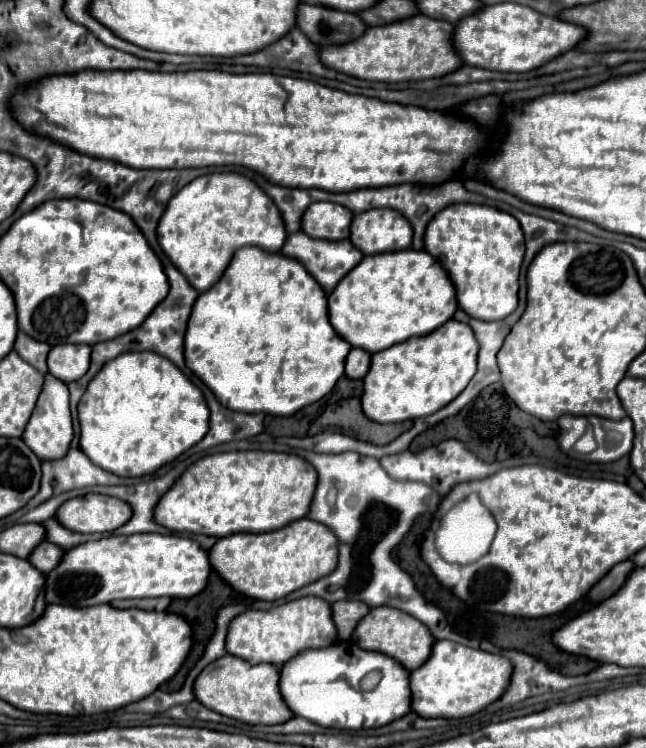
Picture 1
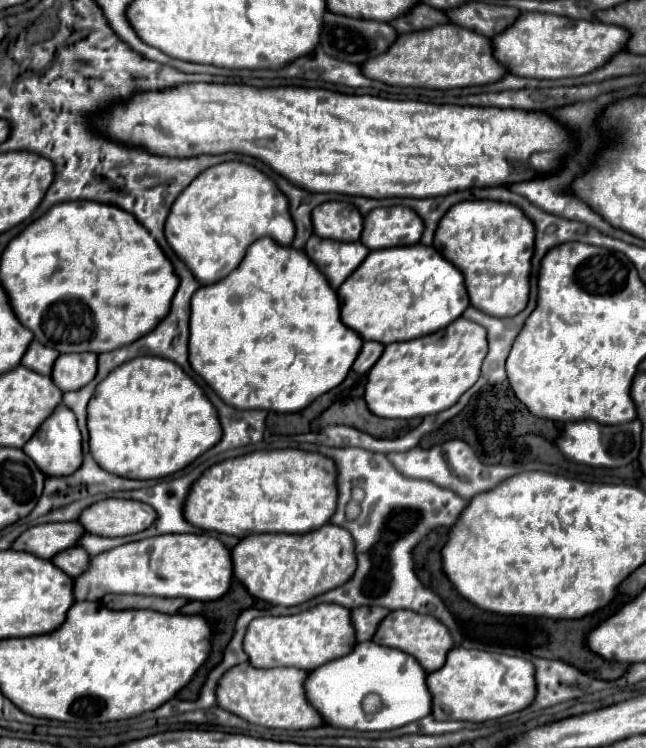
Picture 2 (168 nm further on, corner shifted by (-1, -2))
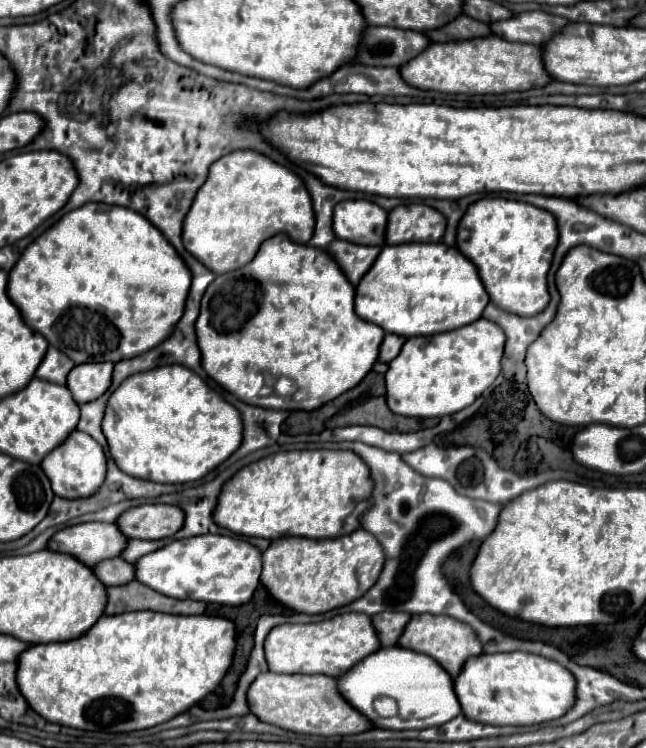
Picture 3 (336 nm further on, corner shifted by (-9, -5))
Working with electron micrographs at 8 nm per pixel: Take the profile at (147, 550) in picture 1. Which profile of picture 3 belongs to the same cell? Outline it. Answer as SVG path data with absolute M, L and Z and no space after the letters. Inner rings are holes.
M205 534L175 540L155 552L141 556L135 564L135 580L169 598L193 598L203 602L239 606L251 600L261 572L261 552L249 542Z

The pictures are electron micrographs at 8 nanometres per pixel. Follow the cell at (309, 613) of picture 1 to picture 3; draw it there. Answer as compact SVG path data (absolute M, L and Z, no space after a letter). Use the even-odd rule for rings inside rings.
M345 612L323 622L275 626L265 638L265 660L271 672L327 674L337 678L359 660L373 654L379 646L371 618L365 614Z

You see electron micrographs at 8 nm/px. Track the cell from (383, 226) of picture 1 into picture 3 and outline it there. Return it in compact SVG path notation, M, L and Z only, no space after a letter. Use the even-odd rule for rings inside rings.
M401 204L389 212L385 244L439 242L445 218L427 204Z

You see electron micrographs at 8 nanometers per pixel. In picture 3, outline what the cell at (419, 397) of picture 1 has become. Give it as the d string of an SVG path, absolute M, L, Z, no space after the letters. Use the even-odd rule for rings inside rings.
M479 318L453 332L433 334L429 338L409 338L403 344L399 356L389 364L389 370L385 374L385 388L387 388L385 400L387 400L389 410L399 416L441 418L441 416L449 416L449 414L455 414L455 412L471 406L475 402L475 398L481 396L483 390L489 388L493 384L493 380L497 378L497 374L501 370L499 360L503 356L503 346L505 346L503 330L485 318Z

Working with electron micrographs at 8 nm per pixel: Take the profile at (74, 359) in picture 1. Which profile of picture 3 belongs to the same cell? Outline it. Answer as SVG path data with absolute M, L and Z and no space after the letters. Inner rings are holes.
M91 362L77 364L67 376L67 388L71 390L77 404L99 398L111 386L113 362Z

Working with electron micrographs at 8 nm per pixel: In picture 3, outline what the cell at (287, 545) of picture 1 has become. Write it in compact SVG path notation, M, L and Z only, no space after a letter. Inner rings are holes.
M365 530L327 540L309 538L277 538L263 552L261 584L267 592L295 612L321 614L359 598L381 574L385 562L379 542Z

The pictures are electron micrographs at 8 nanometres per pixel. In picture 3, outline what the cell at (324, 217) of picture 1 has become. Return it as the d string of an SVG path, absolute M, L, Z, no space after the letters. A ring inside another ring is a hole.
M343 200L333 210L333 232L355 244L385 244L387 212L369 200Z

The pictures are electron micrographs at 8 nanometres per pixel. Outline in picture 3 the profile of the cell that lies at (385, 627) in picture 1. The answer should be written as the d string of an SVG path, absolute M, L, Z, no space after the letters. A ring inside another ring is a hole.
M431 614L411 616L411 620L407 622L407 626L399 638L399 646L431 656L441 666L445 666L445 670L449 672L451 678L455 678L459 674L459 670L467 658L481 652L481 642L477 640L477 636L473 634L473 630L467 624L463 624L455 618L449 618L449 616L431 616Z

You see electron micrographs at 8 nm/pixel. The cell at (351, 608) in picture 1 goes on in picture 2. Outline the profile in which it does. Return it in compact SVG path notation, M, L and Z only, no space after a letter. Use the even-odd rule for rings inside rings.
M371 607L353 609L351 621L357 631L357 641L369 641L375 635L379 623L387 617L387 613L389 613L389 609L385 609L385 607L373 607L373 611L371 611Z

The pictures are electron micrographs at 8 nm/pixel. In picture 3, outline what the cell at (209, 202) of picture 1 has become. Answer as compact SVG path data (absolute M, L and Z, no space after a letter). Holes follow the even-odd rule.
M237 150L229 156L219 158L211 166L209 178L197 192L193 206L189 208L183 220L183 246L187 252L199 258L199 262L207 266L211 272L225 274L249 264L257 254L261 242L279 232L287 234L293 242L299 244L307 244L313 236L313 208L303 182L289 168L275 164L257 152Z

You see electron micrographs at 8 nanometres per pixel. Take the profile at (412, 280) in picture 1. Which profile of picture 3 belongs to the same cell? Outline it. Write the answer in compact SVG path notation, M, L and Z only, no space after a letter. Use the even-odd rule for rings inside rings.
M437 244L383 246L377 262L355 288L355 312L359 318L403 338L431 336L461 328L481 318L489 296L471 260L457 248Z

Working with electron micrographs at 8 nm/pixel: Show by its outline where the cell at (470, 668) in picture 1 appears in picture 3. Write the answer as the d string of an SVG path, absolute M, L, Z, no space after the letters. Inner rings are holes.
M501 652L469 658L455 678L455 694L463 716L491 726L533 726L561 718L573 706L575 678L561 664L529 654Z

